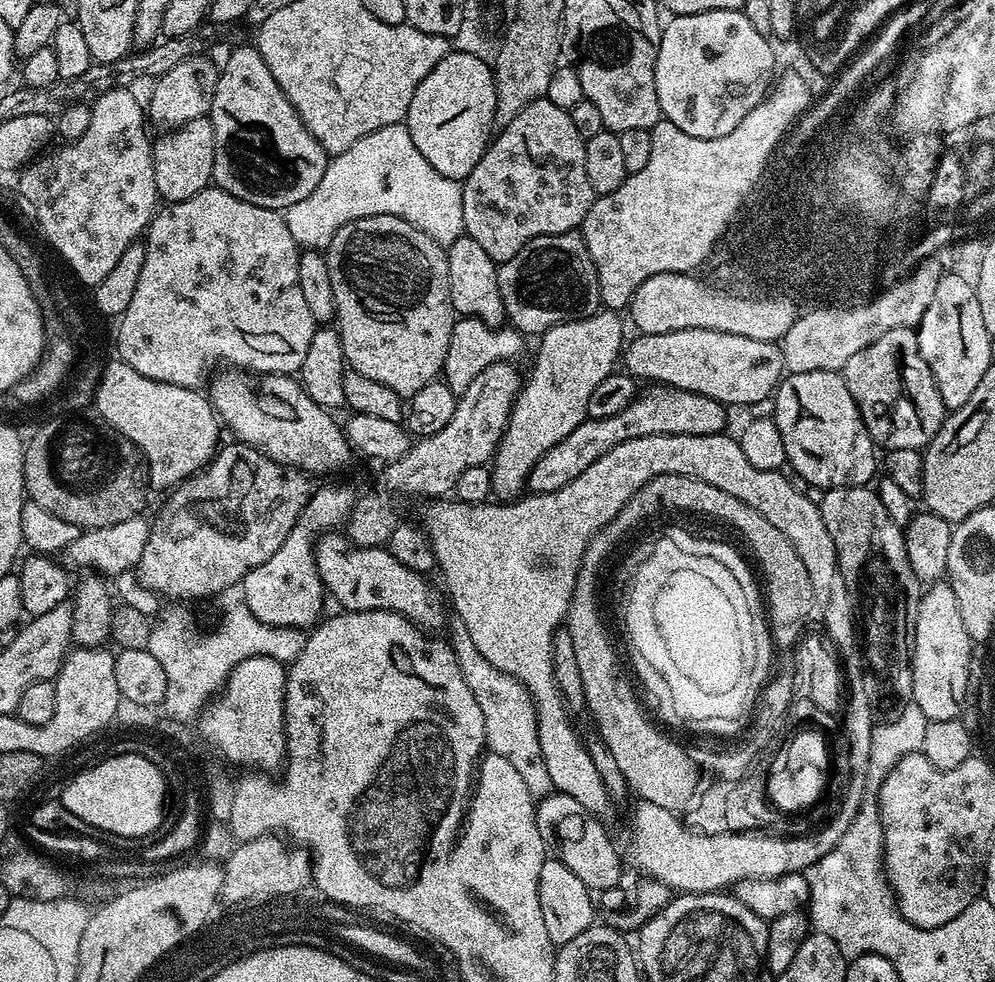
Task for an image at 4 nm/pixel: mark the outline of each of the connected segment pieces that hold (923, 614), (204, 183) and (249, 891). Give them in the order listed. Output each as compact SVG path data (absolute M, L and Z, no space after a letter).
M937 582L921 595L916 615L912 657L912 699L929 722L955 720L961 715L964 695L970 691L970 660L974 641L966 634L962 613L958 611L958 598L947 582Z
M211 119L191 120L160 135L164 136L155 137L152 146L157 197L168 204L177 204L186 198L194 198L194 194L209 187L212 180L216 143Z
M265 834L263 836L255 836L252 840L246 840L235 845L230 856L223 861L223 887L222 896L232 904L240 904L243 900L247 902L259 902L270 898L271 896L281 896L282 894L296 894L301 890L300 887L304 883L313 879L312 875L312 861L309 853L303 847L292 846L292 849L280 844L279 837L272 834Z

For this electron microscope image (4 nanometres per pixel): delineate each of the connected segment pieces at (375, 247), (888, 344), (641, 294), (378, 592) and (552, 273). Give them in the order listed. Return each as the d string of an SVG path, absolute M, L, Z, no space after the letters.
M378 214L370 218L352 220L346 226L338 229L334 234L332 243L326 249L326 255L328 257L328 269L330 270L330 286L334 286L335 321L338 323L340 341L344 347L344 359L347 367L366 378L374 378L376 382L382 382L382 386L390 386L390 390L394 390L401 398L411 398L418 390L422 390L422 386L426 386L431 380L437 379L443 373L444 359L450 346L452 328L457 322L452 307L452 299L450 298L448 254L440 243L434 238L430 238L418 226L414 226L402 218L390 214Z
M913 329L891 331L890 335L885 336L883 340L867 345L866 350L861 350L858 354L850 354L850 362L844 364L842 375L844 377L846 390L850 390L850 398L854 398L854 402L858 406L860 417L866 426L866 430L870 434L873 445L879 446L881 449L884 447L884 450L887 450L888 452L893 452L894 450L910 450L911 448L919 448L921 450L927 449L929 442L935 438L938 434L938 430L945 422L946 409L942 402L942 394L938 392L938 386L934 380L934 374L930 370L926 358L922 358L922 350L918 346L918 338Z
M682 273L654 274L642 282L632 295L630 313L636 323L636 332L646 336L657 336L674 330L687 328L710 328L715 332L742 334L746 338L779 341L790 330L798 317L797 305L793 302L743 303L732 302L727 296L711 292L698 286L696 277Z
M340 534L321 535L315 543L314 555L316 558L316 569L320 572L320 578L324 582L325 589L329 593L334 592L332 593L333 597L341 609L349 612L365 612L366 610L397 612L425 630L436 630L432 628L443 626L444 608L446 612L445 601L442 599L442 596L442 601L440 601L439 594L428 585L429 577L425 573L415 572L406 566L402 566L402 562L398 562L398 558L394 558L394 554L390 554L387 547L351 548L349 541L343 535L340 535L341 537L336 535Z
M575 231L526 242L514 258L499 265L496 277L507 319L521 334L543 334L559 324L590 318L602 308L596 267L583 235Z

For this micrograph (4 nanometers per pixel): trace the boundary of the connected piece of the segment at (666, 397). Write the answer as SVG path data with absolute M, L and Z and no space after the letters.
M652 382L648 389L641 391L636 399L628 403L618 414L607 416L601 420L587 419L558 446L546 450L542 458L530 470L526 485L529 493L553 492L562 490L566 482L574 482L586 466L594 466L602 454L614 450L614 446L622 446L622 442L630 442L634 438L647 436L705 436L706 434L721 435L727 426L728 408L719 400L703 396L697 392L687 392L681 388L674 388L670 384Z

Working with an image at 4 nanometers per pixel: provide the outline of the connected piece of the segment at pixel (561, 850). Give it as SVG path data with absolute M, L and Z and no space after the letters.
M552 794L536 804L536 825L545 845L555 859L574 870L578 878L593 893L599 894L608 888L617 887L620 881L620 852L612 841L612 836L600 825L601 821L574 798L563 794Z

